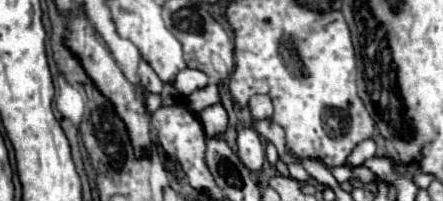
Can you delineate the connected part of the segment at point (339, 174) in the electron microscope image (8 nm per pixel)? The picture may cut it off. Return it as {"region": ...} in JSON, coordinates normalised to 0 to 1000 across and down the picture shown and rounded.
{"region":[[[727,801],[722,806],[749,861],[749,871],[767,915],[788,900],[795,886],[797,836],[786,836],[779,826],[749,836],[749,831],[740,831]]]}

